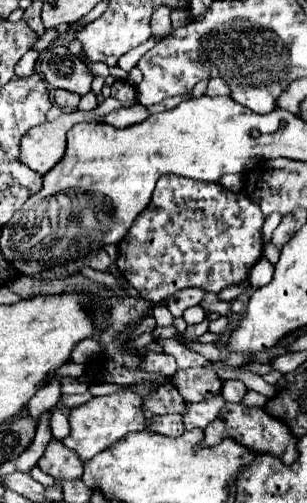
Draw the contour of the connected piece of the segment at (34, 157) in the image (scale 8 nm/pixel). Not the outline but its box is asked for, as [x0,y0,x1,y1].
[21,97,122,176]

